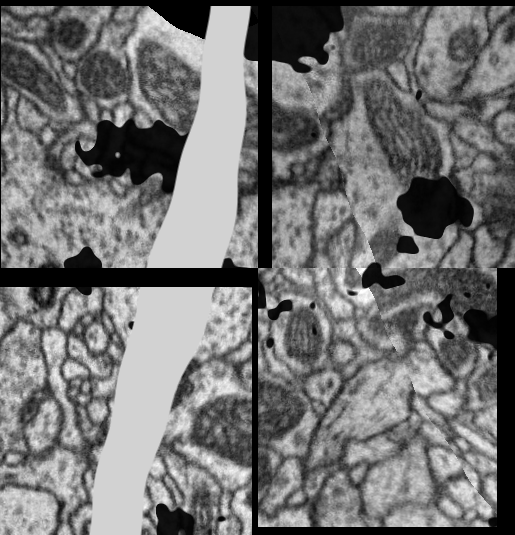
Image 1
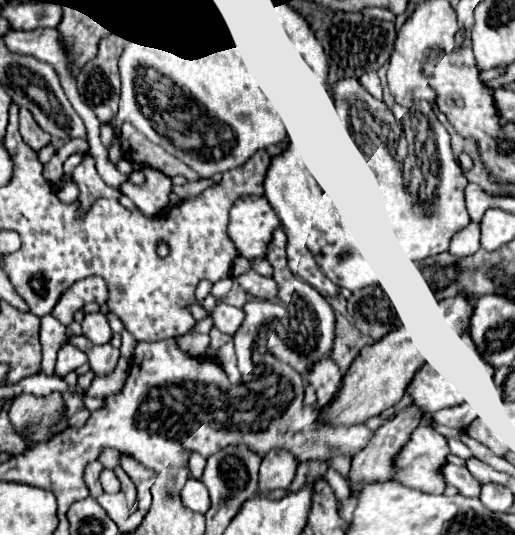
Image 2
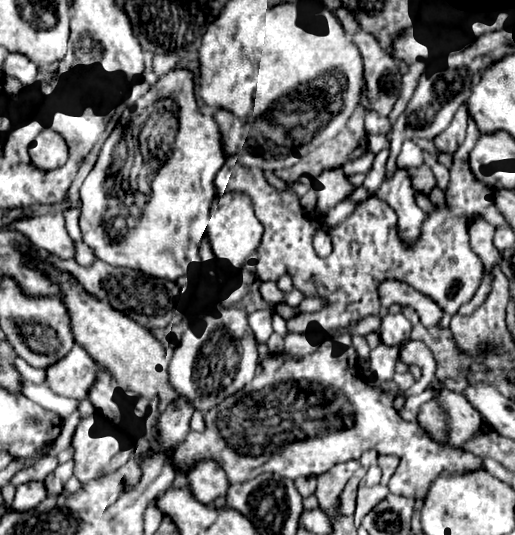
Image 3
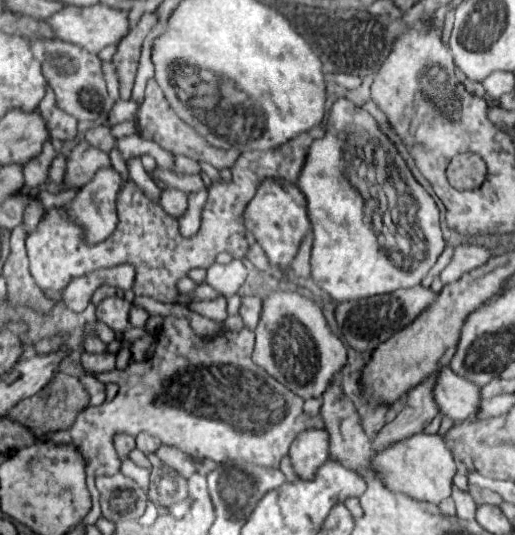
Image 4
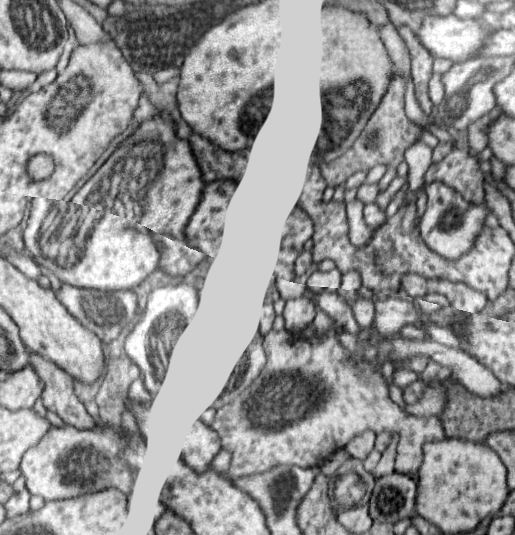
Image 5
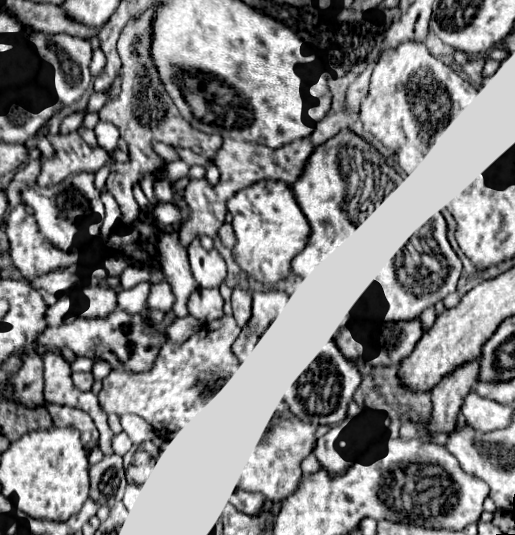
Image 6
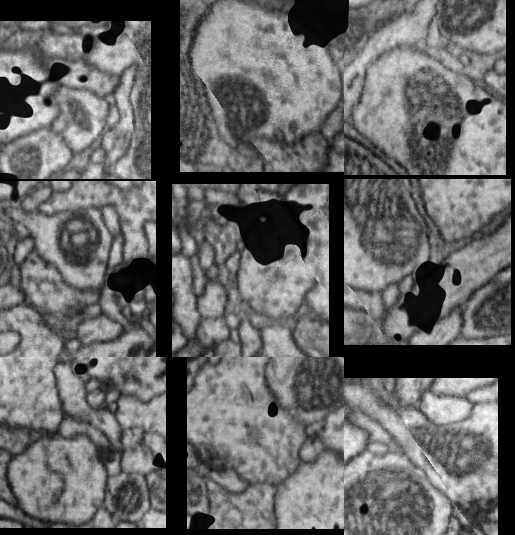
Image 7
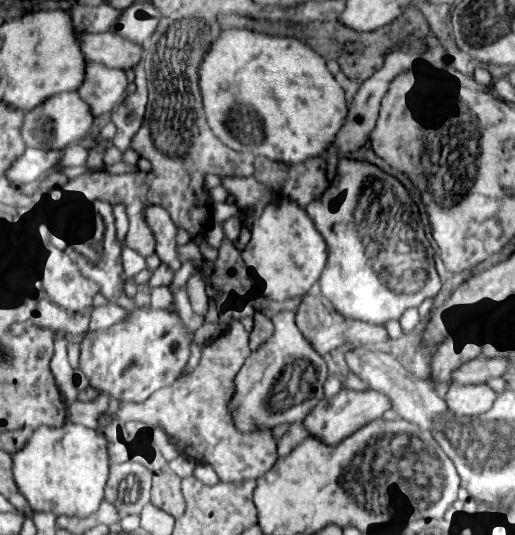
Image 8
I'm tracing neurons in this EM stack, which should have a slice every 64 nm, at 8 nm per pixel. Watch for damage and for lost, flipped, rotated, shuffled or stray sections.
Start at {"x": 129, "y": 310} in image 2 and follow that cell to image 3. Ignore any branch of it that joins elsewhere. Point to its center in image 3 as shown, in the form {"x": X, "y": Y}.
{"x": 441, "y": 267}

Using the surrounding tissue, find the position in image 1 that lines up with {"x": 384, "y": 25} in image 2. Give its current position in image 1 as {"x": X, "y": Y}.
{"x": 408, "y": 18}

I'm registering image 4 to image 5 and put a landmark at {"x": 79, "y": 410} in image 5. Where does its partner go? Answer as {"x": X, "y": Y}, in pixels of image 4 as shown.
{"x": 402, "y": 418}

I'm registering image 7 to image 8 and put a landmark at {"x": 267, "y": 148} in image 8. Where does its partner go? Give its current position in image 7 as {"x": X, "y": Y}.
{"x": 268, "y": 130}

